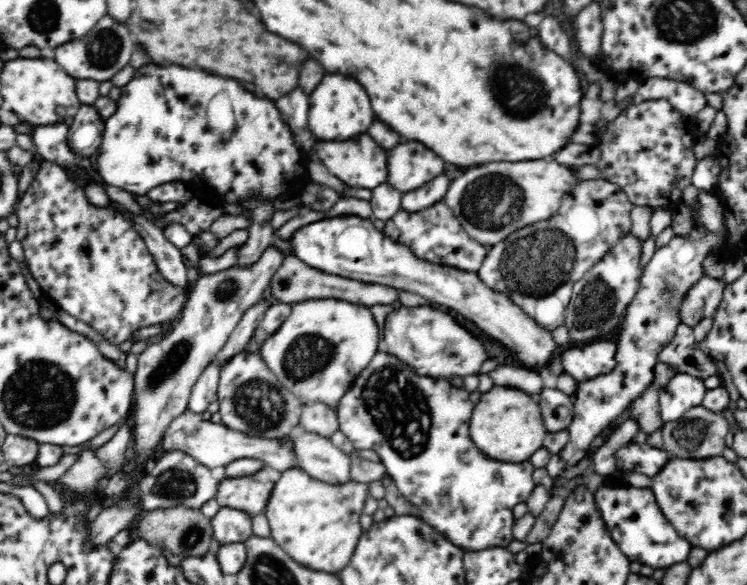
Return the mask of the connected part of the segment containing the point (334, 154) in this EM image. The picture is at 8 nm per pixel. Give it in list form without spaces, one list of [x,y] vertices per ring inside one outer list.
[[[368,134],[354,136],[344,142],[320,142],[318,144],[318,154],[324,162],[324,166],[338,176],[342,182],[348,186],[358,186],[358,188],[376,188],[382,182],[386,182],[388,170],[386,170],[386,152],[380,148]]]

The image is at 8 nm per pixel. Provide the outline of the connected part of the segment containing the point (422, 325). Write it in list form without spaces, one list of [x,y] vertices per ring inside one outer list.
[[[420,305],[404,307],[390,313],[386,318],[382,341],[386,353],[390,353],[402,362],[414,368],[420,376],[430,378],[452,378],[452,376],[472,376],[478,374],[488,352],[472,332],[462,328],[452,316],[451,311],[440,311],[434,306]]]

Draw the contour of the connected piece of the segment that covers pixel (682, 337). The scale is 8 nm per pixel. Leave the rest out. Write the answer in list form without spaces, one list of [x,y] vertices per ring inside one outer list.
[[[680,323],[675,331],[674,338],[659,354],[661,362],[674,366],[680,373],[684,372],[701,379],[709,376],[718,376],[722,379],[722,372],[712,357],[698,347],[693,327]]]

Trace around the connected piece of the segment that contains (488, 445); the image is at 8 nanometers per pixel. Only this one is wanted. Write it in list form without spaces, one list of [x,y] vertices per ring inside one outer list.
[[[494,386],[490,392],[482,396],[482,400],[474,408],[470,420],[472,440],[490,459],[513,463],[529,460],[536,450],[543,447],[547,433],[538,404],[538,400],[534,402],[534,398],[528,398],[528,394],[522,390]]]

